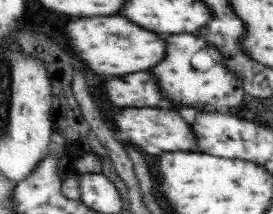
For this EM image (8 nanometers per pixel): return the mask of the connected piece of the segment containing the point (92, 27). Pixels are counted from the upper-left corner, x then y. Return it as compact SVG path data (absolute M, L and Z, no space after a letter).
M103 16L103 18L79 18L79 20L71 20L65 28L63 28L63 36L69 42L69 46L77 52L77 56L85 62L84 66L93 73L106 76L123 76L129 72L139 72L139 70L147 70L151 66L155 66L161 58L163 58L163 38L159 34L147 32L139 26L135 26L133 22L129 22L129 18L123 16Z

